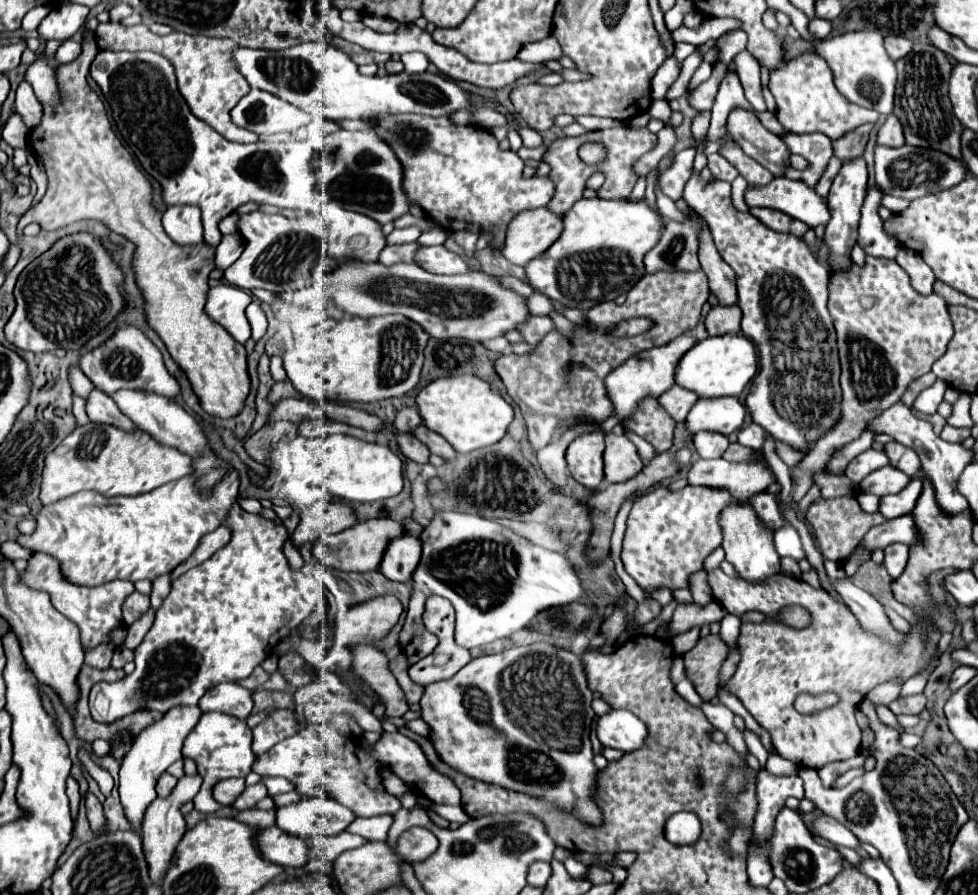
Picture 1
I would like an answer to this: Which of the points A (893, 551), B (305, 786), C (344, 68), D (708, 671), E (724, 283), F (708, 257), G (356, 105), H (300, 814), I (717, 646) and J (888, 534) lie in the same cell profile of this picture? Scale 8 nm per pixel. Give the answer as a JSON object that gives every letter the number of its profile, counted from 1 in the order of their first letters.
{"A":1,"B":2,"C":3,"D":4,"E":5,"F":5,"G":3,"H":6,"I":4,"J":7}

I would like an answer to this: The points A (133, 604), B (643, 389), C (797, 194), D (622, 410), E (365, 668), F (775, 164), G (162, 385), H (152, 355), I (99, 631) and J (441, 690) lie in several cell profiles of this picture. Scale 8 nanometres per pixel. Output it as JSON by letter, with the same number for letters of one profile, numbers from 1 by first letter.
{"A":1,"B":2,"C":3,"D":2,"E":4,"F":5,"G":6,"H":6,"I":7,"J":8}

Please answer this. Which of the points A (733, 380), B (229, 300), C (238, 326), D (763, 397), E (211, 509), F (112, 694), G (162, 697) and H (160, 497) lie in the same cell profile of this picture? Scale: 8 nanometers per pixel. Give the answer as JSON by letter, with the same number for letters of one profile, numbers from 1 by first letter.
{"A":1,"B":2,"C":2,"D":3,"E":4,"F":5,"G":5,"H":4}

